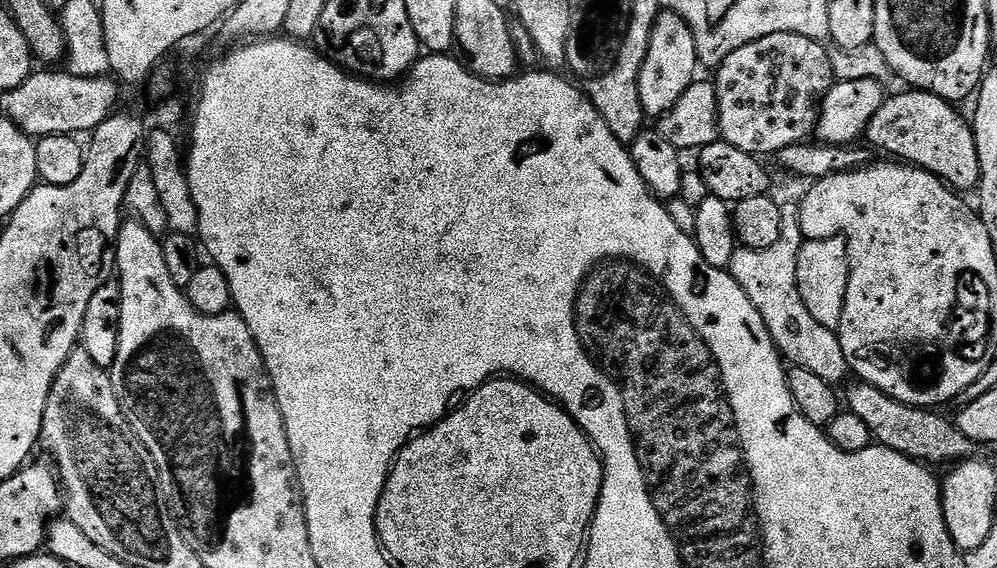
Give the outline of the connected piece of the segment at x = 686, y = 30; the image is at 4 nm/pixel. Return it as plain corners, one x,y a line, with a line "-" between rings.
661,11
660,17
654,22
646,50
646,62
642,62
638,78
638,94
642,98
645,117
665,116
670,106
674,106
674,102
678,102
678,98
692,85
697,75
696,68
698,69
698,61
690,26
686,26
686,22
678,14

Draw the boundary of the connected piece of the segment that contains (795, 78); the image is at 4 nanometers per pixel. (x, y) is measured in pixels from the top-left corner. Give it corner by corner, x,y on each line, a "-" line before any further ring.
779,32
766,38
750,40
746,46
735,48
718,65
714,75
720,139
757,158
775,157
786,146
807,141
816,127
818,98
823,97
834,83
832,60
824,46
821,41
811,40
797,32

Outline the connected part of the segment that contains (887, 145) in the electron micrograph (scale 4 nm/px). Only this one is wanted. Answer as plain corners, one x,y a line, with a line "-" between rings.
904,90
897,96
889,95
885,99
884,105
870,118
866,140
873,149
881,148
884,152
889,152
889,157
900,162
907,162
909,165
925,168
927,172
932,172
938,179
943,180
949,188
957,193
971,193
975,189
976,183
980,181
980,171
978,170
978,146
974,146
974,134
972,125
967,119
964,120
955,112
953,105
929,92
919,90

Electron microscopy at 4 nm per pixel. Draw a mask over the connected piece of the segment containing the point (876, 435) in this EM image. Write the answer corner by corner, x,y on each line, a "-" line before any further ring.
863,382
849,383
848,400
846,396
847,411
857,415
866,422
869,427
871,439
875,441
879,447
889,448
898,454
902,454
907,459
919,460
928,466
937,466
936,464
948,464
959,462
975,457
978,452
978,445
970,438
966,438
966,434
962,434
962,430
951,419
948,420
944,416
939,416
939,411
930,408
912,408
909,404
898,402
894,398
890,398
882,390
878,390
874,386

